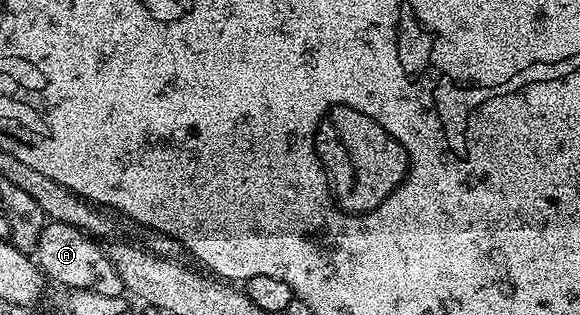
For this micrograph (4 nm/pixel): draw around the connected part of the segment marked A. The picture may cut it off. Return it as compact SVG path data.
M49 221L45 225L34 251L34 261L49 283L57 282L68 290L89 290L98 292L98 296L121 296L125 293L122 276L118 276L114 264L110 264L105 247L70 224Z

